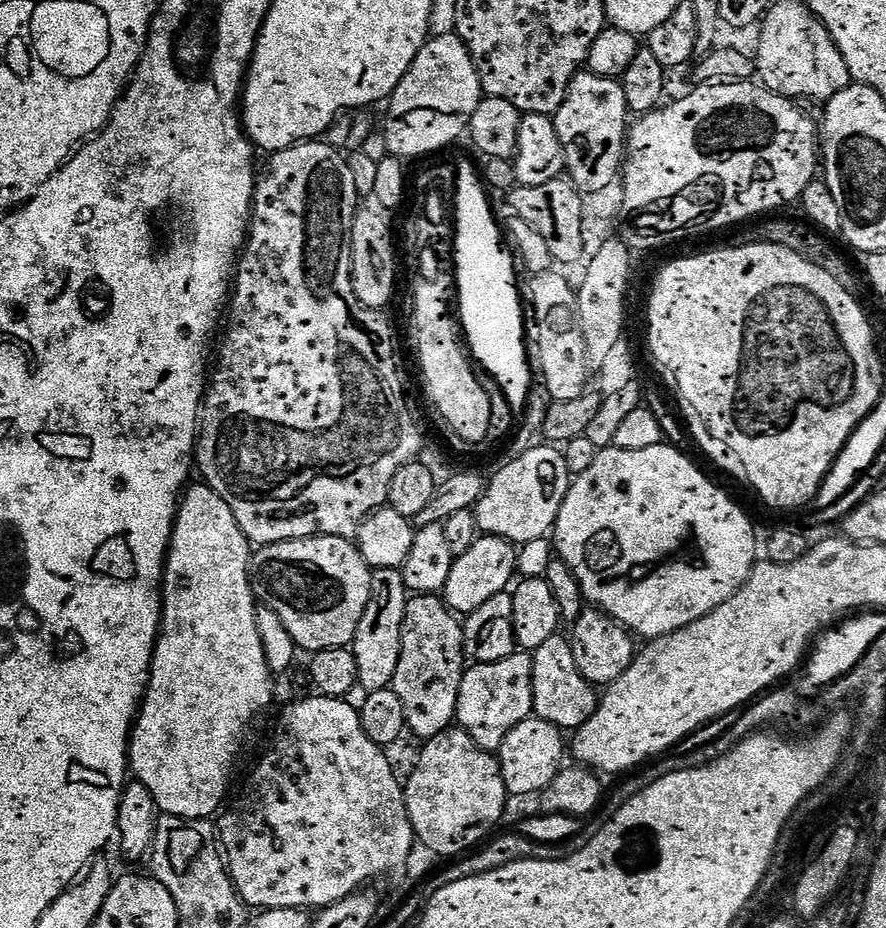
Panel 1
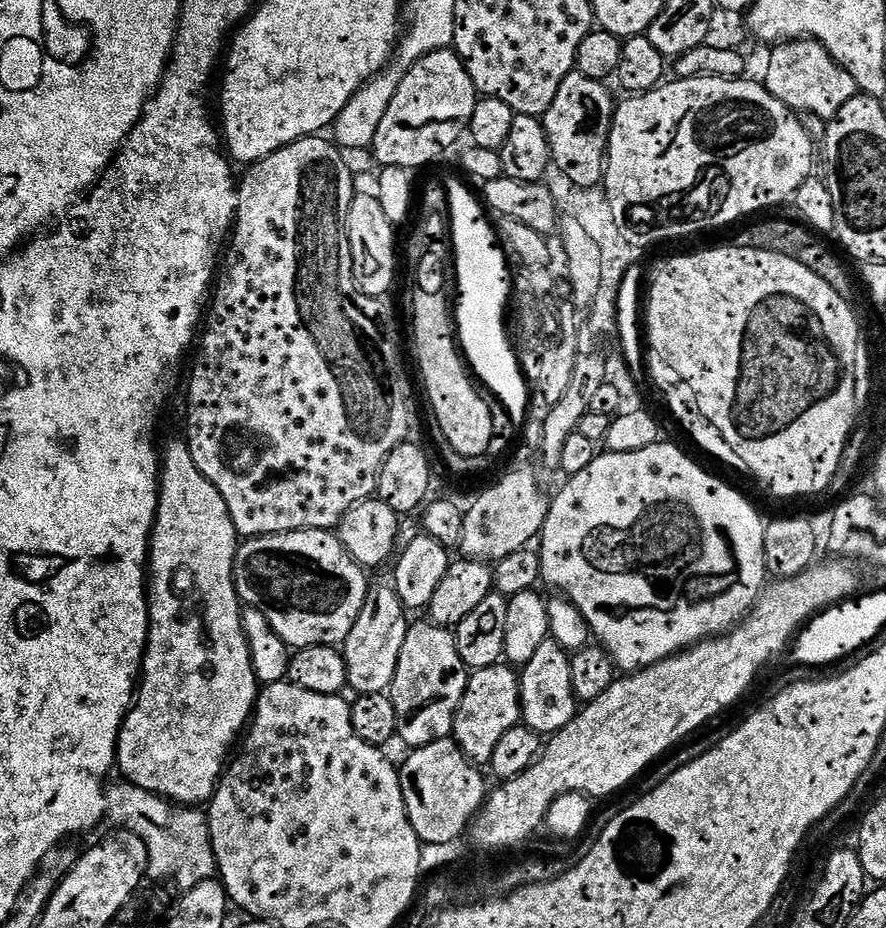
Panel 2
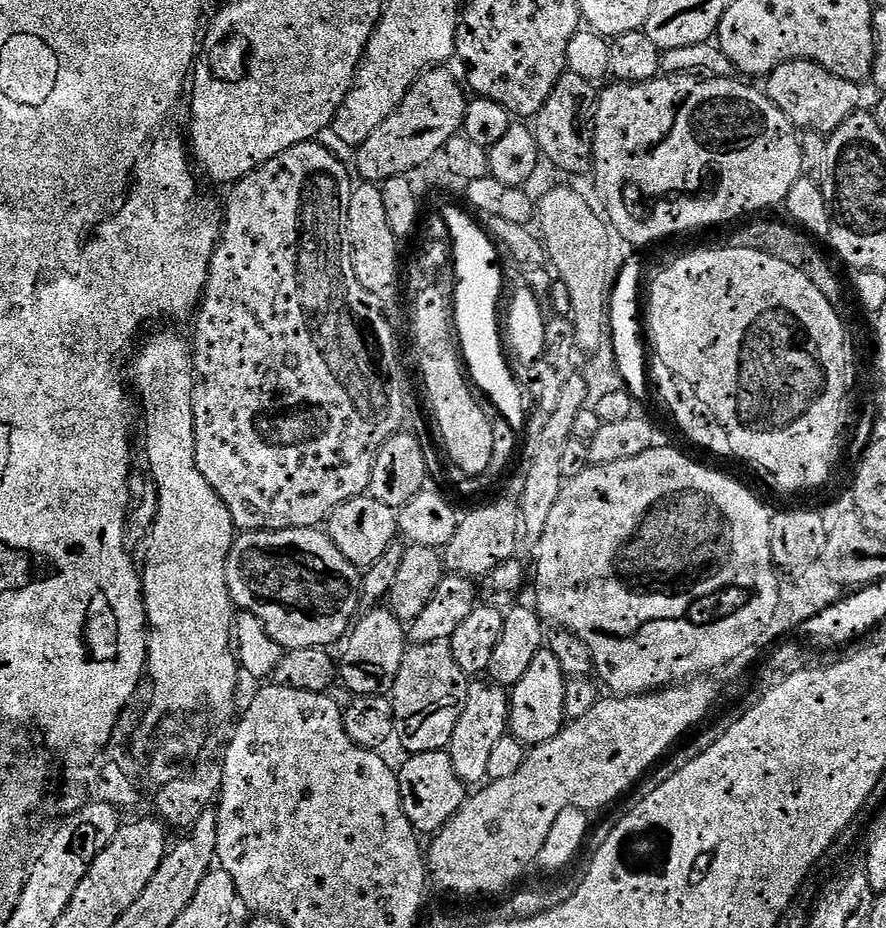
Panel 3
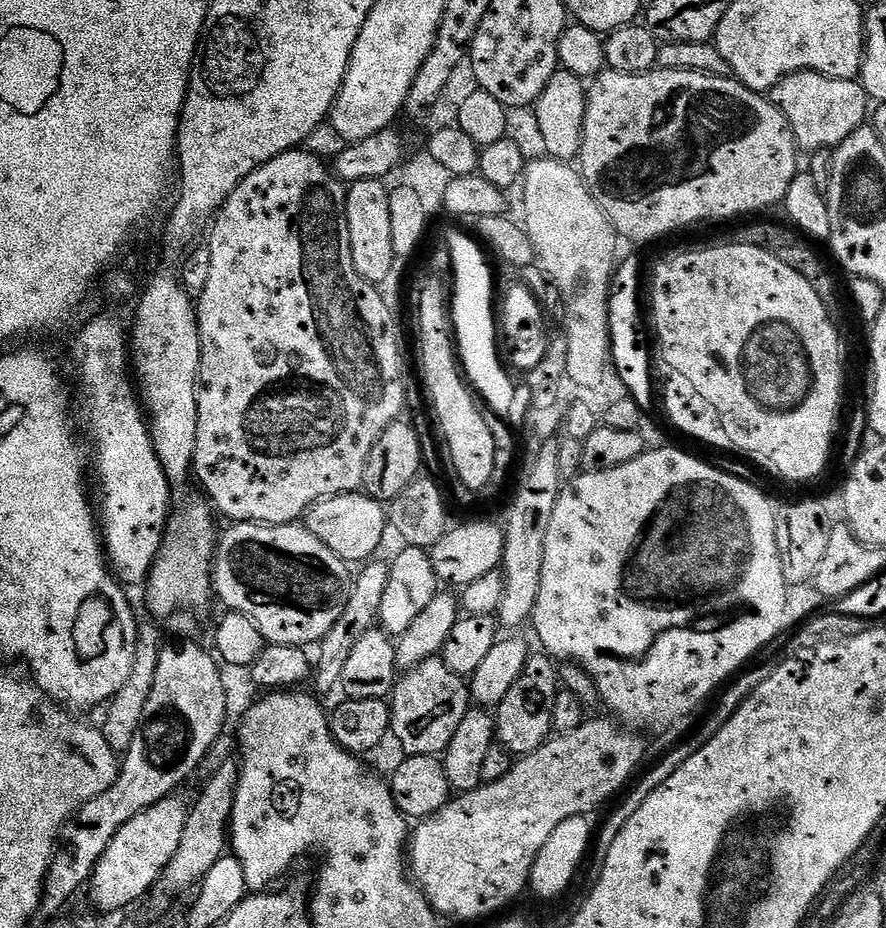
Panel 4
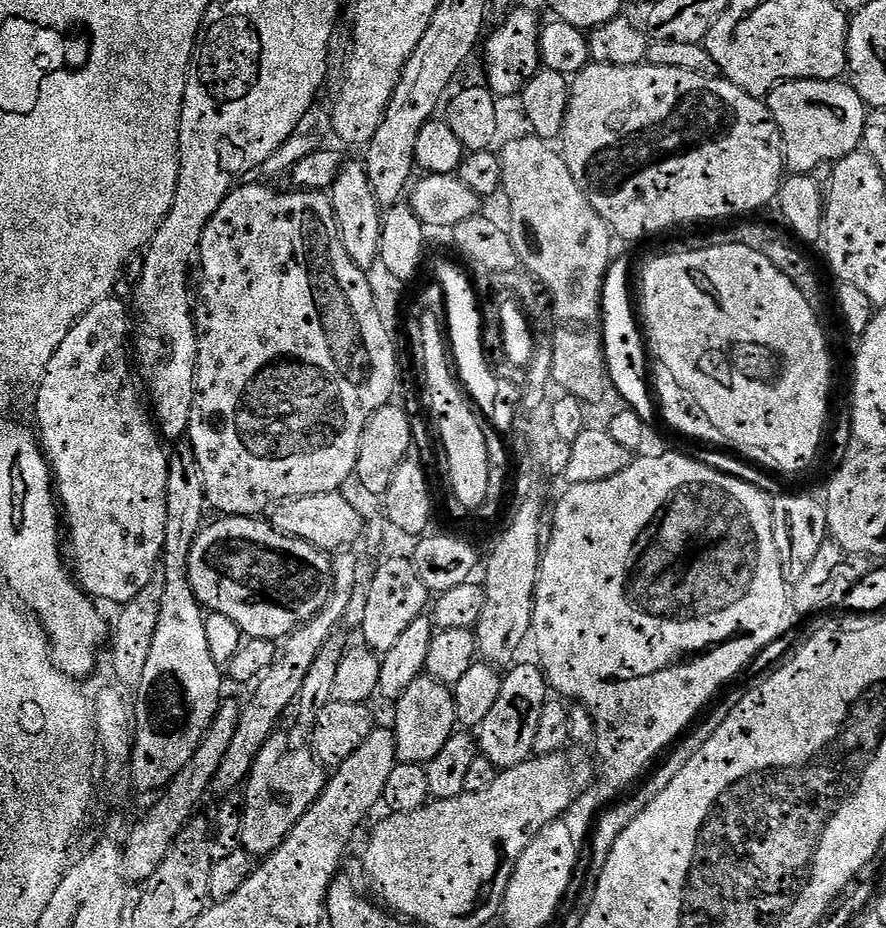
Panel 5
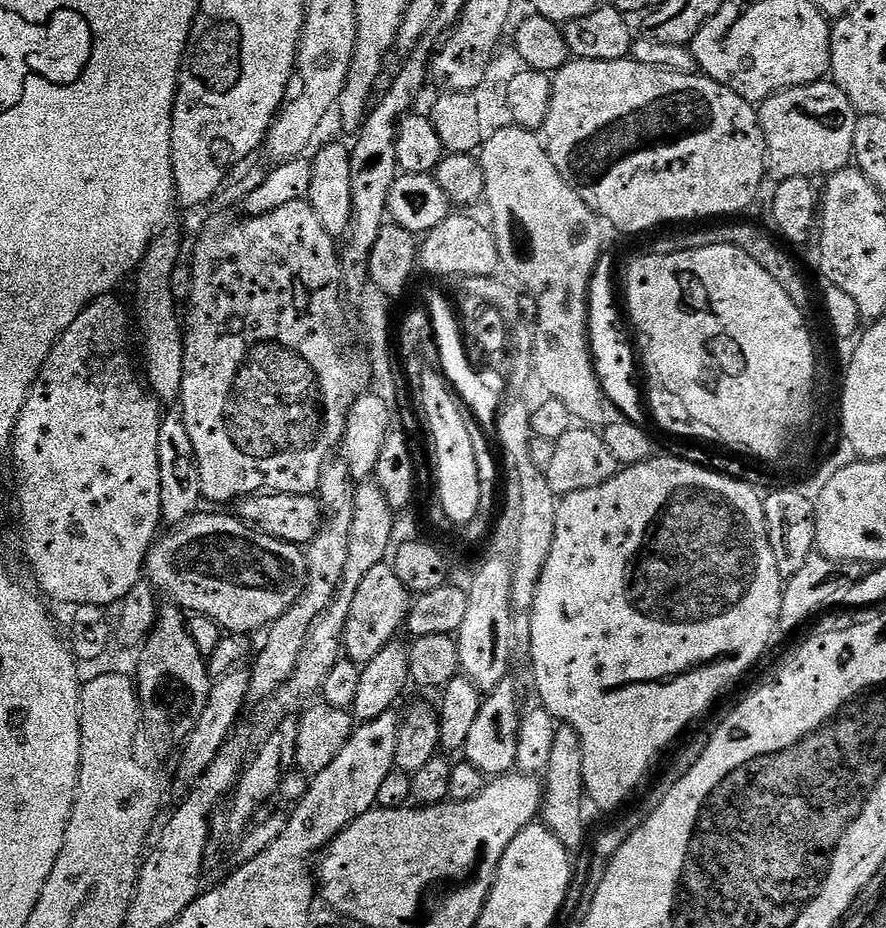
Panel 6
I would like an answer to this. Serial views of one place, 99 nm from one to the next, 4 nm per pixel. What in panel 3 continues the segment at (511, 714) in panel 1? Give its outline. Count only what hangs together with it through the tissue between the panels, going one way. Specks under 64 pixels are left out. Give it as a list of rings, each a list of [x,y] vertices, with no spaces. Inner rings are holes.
[[[472,682],[468,685],[468,697],[466,706],[462,710],[462,718],[458,718],[458,726],[454,726],[452,743],[446,749],[448,757],[454,762],[454,770],[466,786],[480,786],[488,780],[490,754],[495,744],[510,732],[508,727],[509,693],[499,684],[476,683],[480,682]]]

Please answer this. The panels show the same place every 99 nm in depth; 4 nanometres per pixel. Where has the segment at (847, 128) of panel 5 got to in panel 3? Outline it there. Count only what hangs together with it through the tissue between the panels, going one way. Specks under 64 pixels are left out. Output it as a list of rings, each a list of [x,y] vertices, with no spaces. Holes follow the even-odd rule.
[[[787,60],[785,64],[780,64],[768,73],[766,83],[766,95],[800,130],[809,128],[812,132],[831,134],[861,107],[861,85],[830,74],[830,70],[826,70],[814,60]]]

